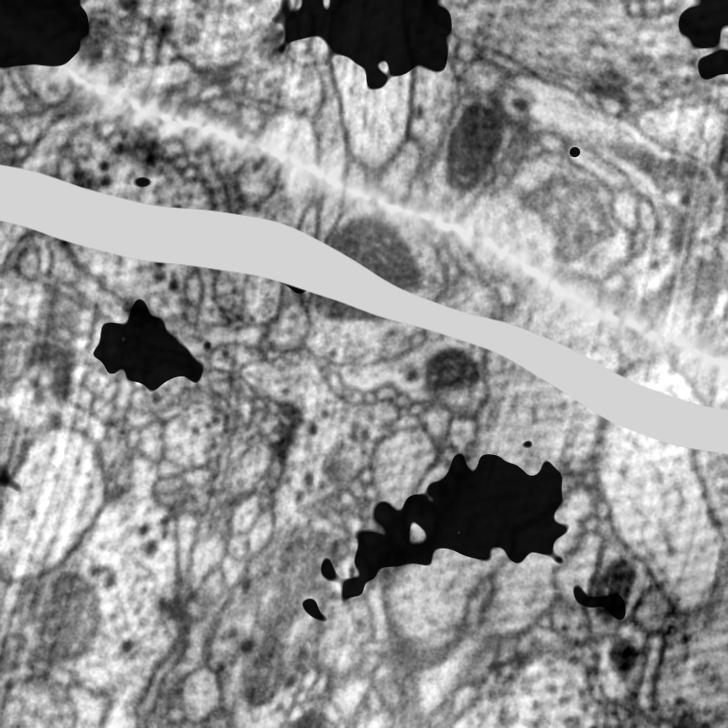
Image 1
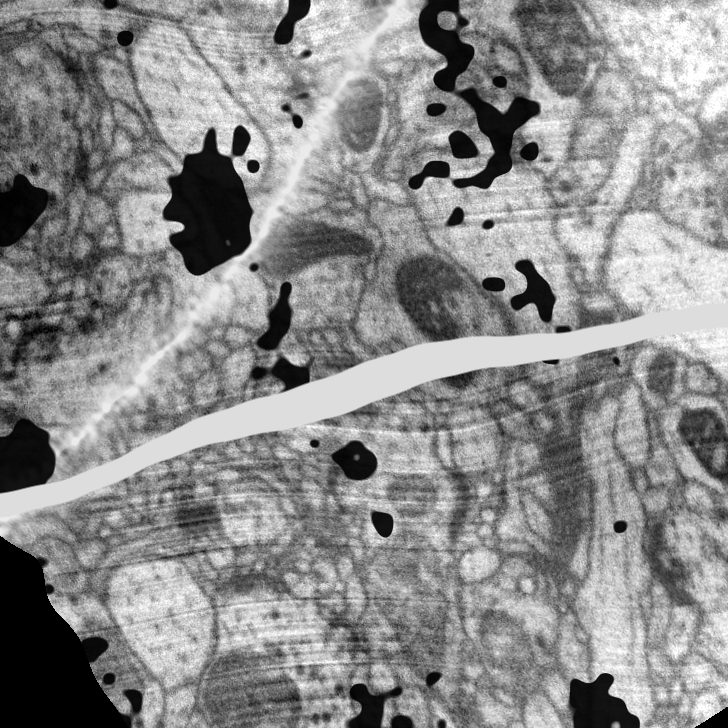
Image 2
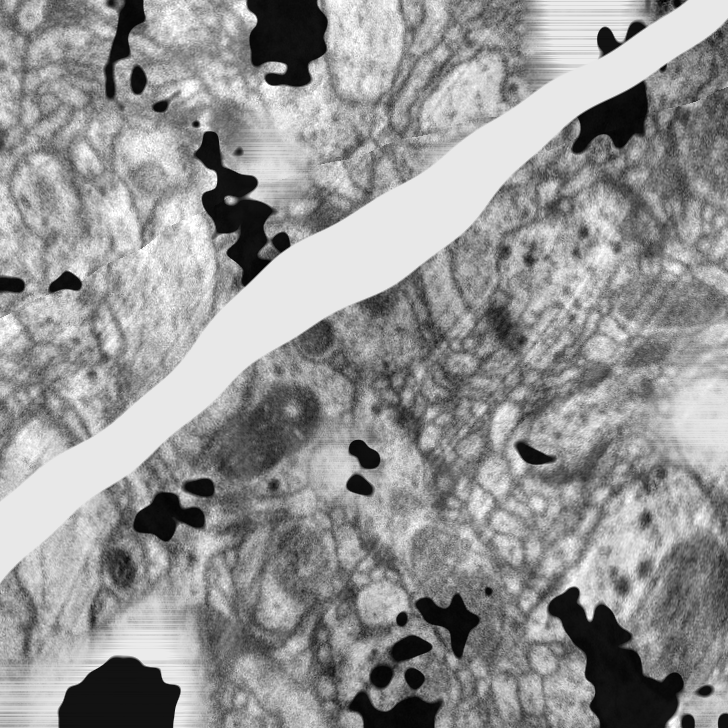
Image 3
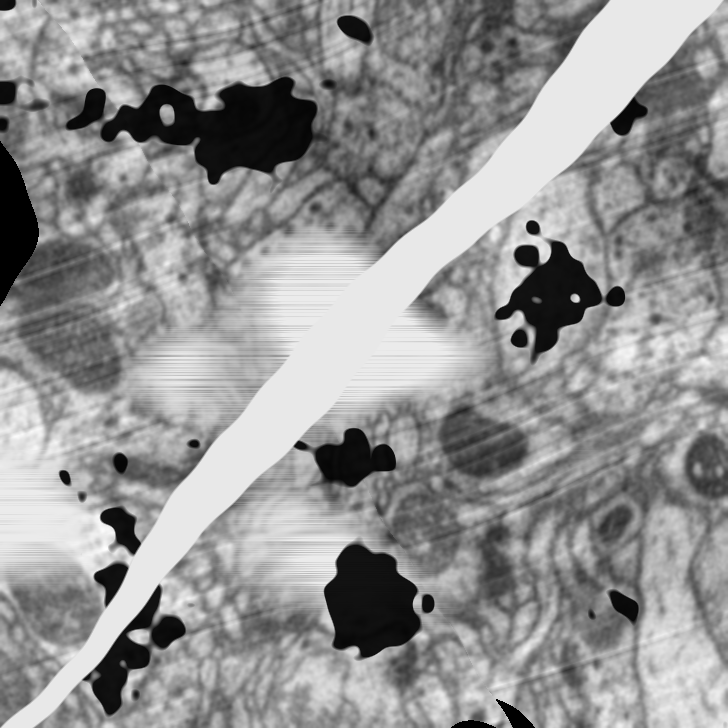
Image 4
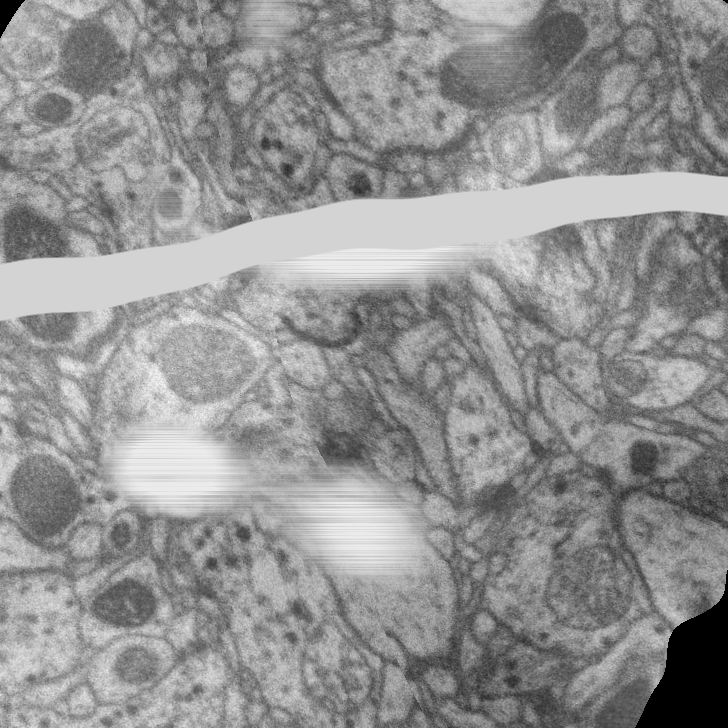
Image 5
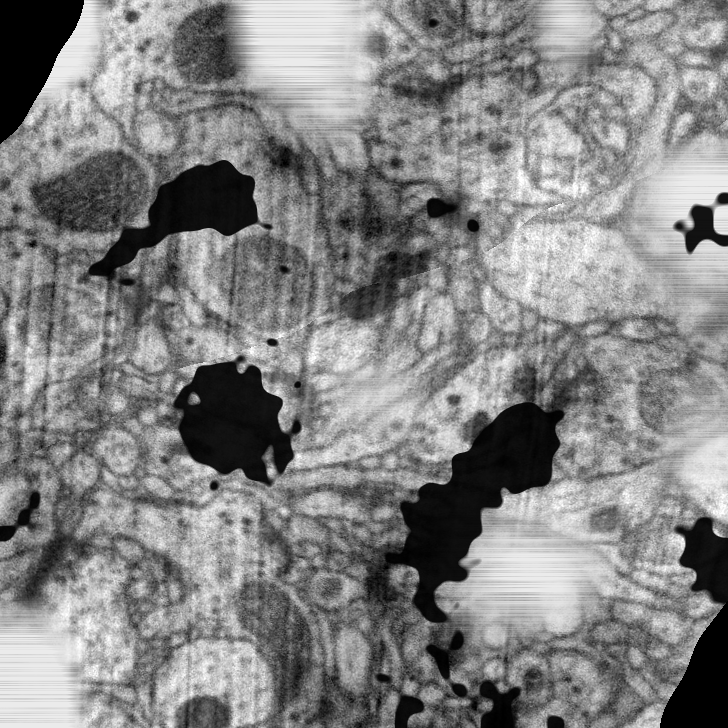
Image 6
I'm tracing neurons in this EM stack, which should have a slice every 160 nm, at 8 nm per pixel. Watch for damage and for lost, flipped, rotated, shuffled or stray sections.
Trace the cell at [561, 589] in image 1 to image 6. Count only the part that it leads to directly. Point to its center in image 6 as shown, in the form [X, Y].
[155, 132]

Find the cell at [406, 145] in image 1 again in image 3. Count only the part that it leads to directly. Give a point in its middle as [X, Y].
[327, 172]

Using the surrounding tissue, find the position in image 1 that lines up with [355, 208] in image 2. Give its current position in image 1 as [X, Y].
[445, 253]

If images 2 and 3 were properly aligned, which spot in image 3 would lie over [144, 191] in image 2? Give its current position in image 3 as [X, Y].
[444, 81]

